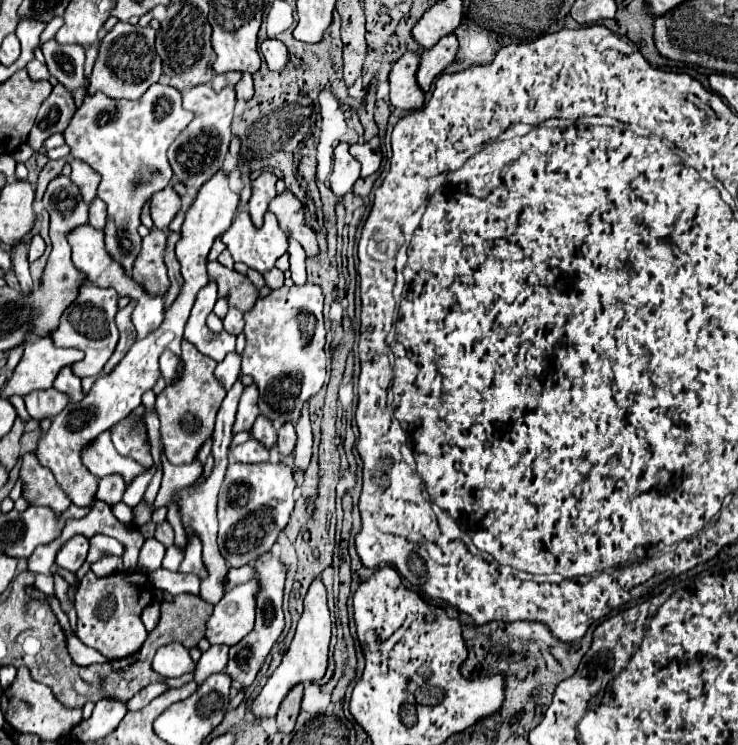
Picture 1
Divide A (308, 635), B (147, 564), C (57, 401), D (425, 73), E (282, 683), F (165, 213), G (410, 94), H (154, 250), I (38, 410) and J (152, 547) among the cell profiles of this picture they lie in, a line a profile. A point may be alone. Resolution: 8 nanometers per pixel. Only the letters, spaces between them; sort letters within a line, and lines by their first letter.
A E
B J
C I
D
F
G
H

